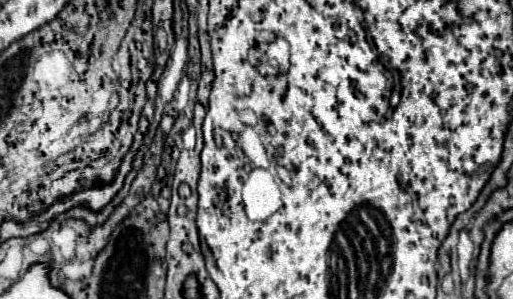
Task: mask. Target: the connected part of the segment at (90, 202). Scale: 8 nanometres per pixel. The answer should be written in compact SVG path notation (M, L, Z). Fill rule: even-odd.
M135 139L131 151L129 151L127 157L123 159L123 165L121 165L121 171L119 171L115 183L111 183L111 185L107 185L107 187L91 187L91 189L85 189L85 191L79 191L79 193L71 195L71 197L61 199L59 203L55 203L55 205L51 207L51 217L57 217L57 215L61 215L61 213L65 213L65 211L69 211L69 209L73 209L73 207L79 207L79 205L81 205L81 207L87 207L87 209L93 211L93 213L103 211L103 209L111 203L111 199L115 197L115 193L123 187L123 181L125 181L131 165L133 165L133 159L135 159L137 149L139 149L139 139Z

